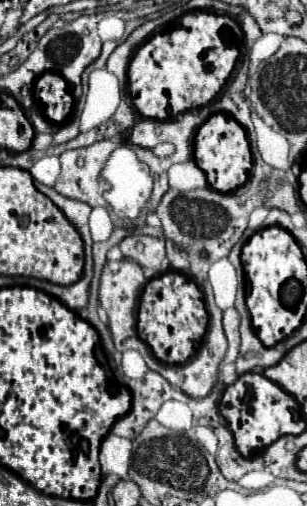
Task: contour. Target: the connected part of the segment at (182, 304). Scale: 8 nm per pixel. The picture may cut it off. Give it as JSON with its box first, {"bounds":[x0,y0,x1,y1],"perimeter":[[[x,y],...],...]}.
{"bounds":[137,272,209,364],"perimeter":[[[167,272],[159,278],[147,282],[141,302],[139,302],[139,316],[137,316],[137,332],[143,342],[149,344],[153,354],[165,364],[183,364],[187,362],[199,342],[205,336],[209,322],[209,314],[205,310],[203,292],[199,286],[181,272]]]}

